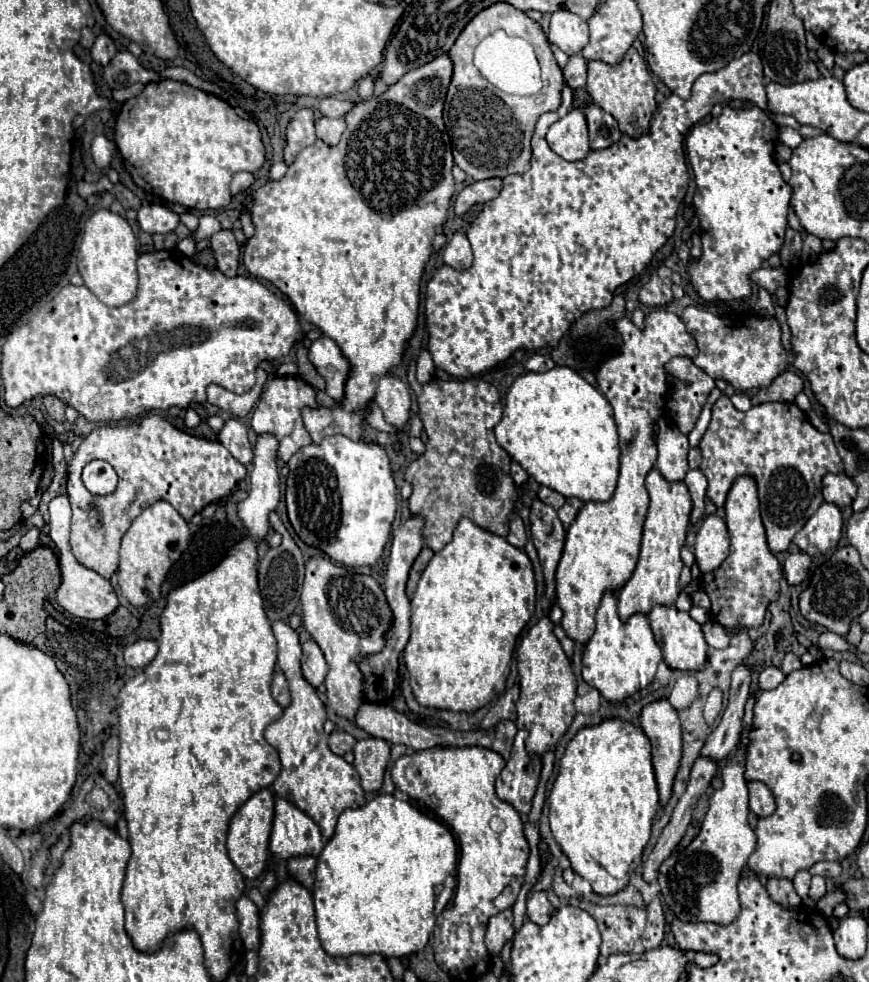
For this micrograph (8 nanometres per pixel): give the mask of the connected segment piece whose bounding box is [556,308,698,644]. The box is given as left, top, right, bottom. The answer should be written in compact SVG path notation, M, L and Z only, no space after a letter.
M656 308L646 316L644 330L638 330L628 318L618 320L616 328L624 338L622 350L600 364L596 380L614 408L622 446L620 478L616 492L608 502L586 502L582 506L568 528L564 552L556 570L556 602L564 612L562 628L568 638L582 644L594 634L594 614L604 592L620 590L638 562L642 526L650 502L644 478L656 464L654 422L660 418L666 400L664 364L674 356L692 358L698 352L696 342L686 332L682 320L664 308Z

